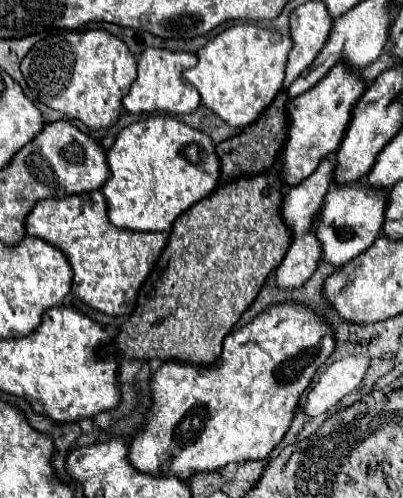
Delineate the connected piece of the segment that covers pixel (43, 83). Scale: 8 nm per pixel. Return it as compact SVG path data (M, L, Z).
M103 29L49 35L37 41L21 61L21 73L33 95L69 119L79 119L89 129L107 129L117 123L121 99L135 81L135 69L137 61L127 45Z

